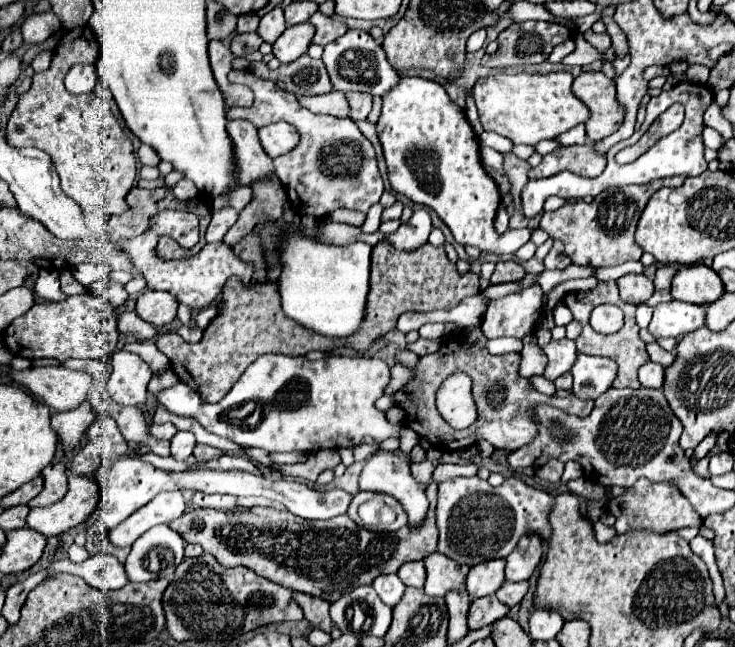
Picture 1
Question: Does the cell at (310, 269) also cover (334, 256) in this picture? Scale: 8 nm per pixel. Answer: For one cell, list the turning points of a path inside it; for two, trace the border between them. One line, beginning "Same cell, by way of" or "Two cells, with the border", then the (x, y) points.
Same cell, by way of (322, 264)

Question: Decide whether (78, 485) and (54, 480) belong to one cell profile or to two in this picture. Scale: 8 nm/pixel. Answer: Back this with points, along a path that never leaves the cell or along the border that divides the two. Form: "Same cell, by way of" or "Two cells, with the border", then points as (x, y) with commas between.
Two cells, with the border (30, 509), (50, 506), (61, 500), (68, 492), (69, 474)

